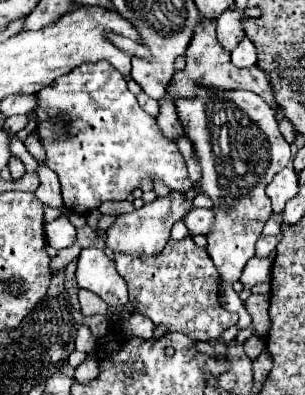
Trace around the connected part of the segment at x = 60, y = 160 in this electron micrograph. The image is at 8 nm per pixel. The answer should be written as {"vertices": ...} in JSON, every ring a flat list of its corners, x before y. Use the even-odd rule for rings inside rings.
{"vertices":[[101,60,97,64,83,64,81,68,75,68,37,94,39,108,35,110,35,116,39,138,45,148,43,164,57,174,67,210,87,214,101,202,125,200,135,188,139,188,143,178,149,178,149,174,155,174,171,190,189,192,193,186,193,182,187,178,187,166,181,152,173,142,161,136,155,118,141,110,135,94,131,94,125,84,123,74,109,62]]}

